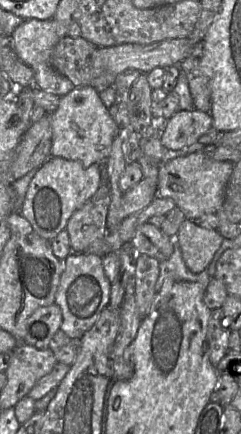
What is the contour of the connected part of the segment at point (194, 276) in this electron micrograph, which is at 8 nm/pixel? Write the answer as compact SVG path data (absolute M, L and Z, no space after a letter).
M175 244L172 255L165 261L159 262L159 277L155 289L158 292L166 281L190 281L199 282L207 287L211 276L207 270L200 273L191 272L186 266L180 247Z

